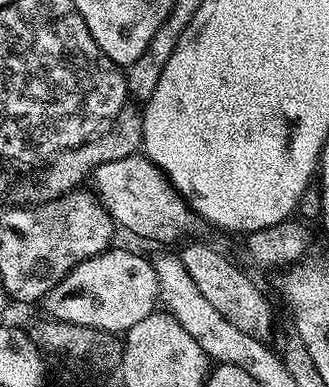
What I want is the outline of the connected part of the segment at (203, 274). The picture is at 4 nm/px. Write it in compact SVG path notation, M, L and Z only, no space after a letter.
M188 244L184 249L179 249L178 255L181 262L186 266L190 278L194 278L194 286L202 290L202 298L230 322L230 326L238 326L242 334L250 334L250 338L264 340L264 324L272 320L272 304L264 297L264 292L239 268L231 264L220 252L207 248L204 244Z

